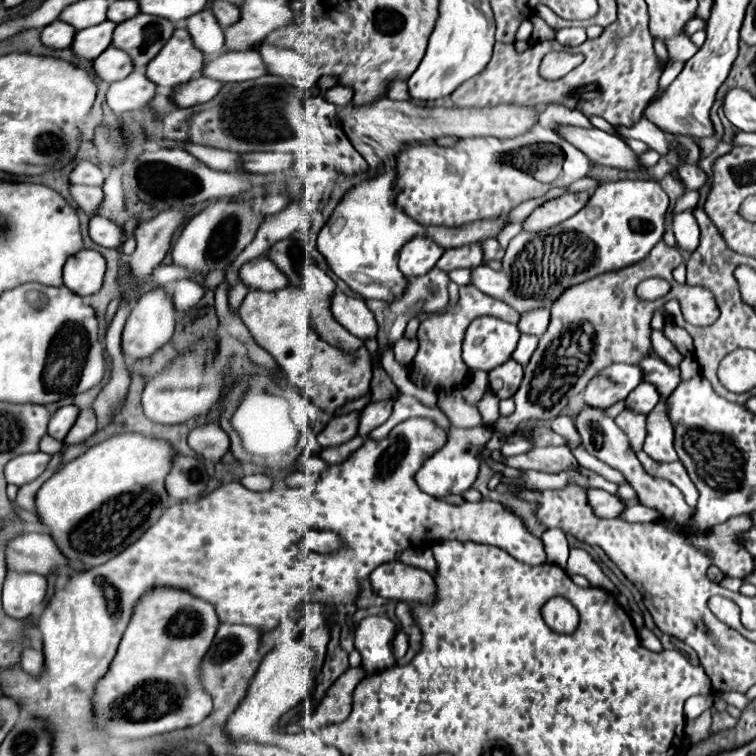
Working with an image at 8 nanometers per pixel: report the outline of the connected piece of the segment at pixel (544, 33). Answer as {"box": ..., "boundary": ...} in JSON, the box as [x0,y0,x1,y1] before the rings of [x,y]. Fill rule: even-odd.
{"box":[530,15,554,43],"boundary":[[[532,15],[530,17],[532,25],[534,25],[534,31],[532,31],[532,43],[538,43],[538,41],[546,41],[546,39],[554,39],[554,29],[544,23],[544,19],[540,19],[538,15]]]}

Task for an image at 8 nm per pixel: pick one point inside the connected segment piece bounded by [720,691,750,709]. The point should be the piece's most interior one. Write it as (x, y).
(738, 700)

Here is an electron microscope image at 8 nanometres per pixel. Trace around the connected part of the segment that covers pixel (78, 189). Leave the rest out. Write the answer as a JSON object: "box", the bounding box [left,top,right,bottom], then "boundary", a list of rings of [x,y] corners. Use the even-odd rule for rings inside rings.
{"box":[70,185,104,215],"boundary":[[[70,185],[70,193],[78,207],[88,215],[98,215],[102,203],[104,203],[104,191],[100,187],[86,187],[86,185]]]}

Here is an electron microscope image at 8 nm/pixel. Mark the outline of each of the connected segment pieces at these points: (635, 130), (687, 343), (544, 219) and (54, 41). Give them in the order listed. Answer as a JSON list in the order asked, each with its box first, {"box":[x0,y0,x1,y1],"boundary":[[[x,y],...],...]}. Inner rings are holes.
[{"box":[616,119,668,155],"boundary":[[[640,119],[632,127],[616,127],[616,131],[622,133],[626,139],[640,139],[640,141],[644,141],[650,149],[656,149],[660,155],[664,155],[668,151],[666,135],[656,125],[652,125],[646,119]]]},{"box":[664,315,692,353],"boundary":[[[668,315],[666,317],[666,327],[664,327],[664,335],[676,345],[676,349],[680,351],[680,353],[690,353],[692,351],[692,337],[684,331],[684,329],[680,329],[680,327],[676,327],[676,323],[672,323],[672,317]]]},{"box":[522,191,590,231],"boundary":[[[582,191],[582,193],[566,193],[558,199],[550,199],[546,203],[542,203],[540,207],[536,207],[524,221],[522,227],[524,231],[544,231],[550,229],[562,221],[566,221],[568,217],[576,215],[590,199],[590,193]]]},{"box":[40,21,74,49],"boundary":[[[54,21],[50,25],[46,25],[40,33],[40,41],[46,45],[46,47],[52,47],[52,49],[66,49],[70,47],[72,39],[74,39],[74,27],[72,25],[66,25],[62,21]]]}]

